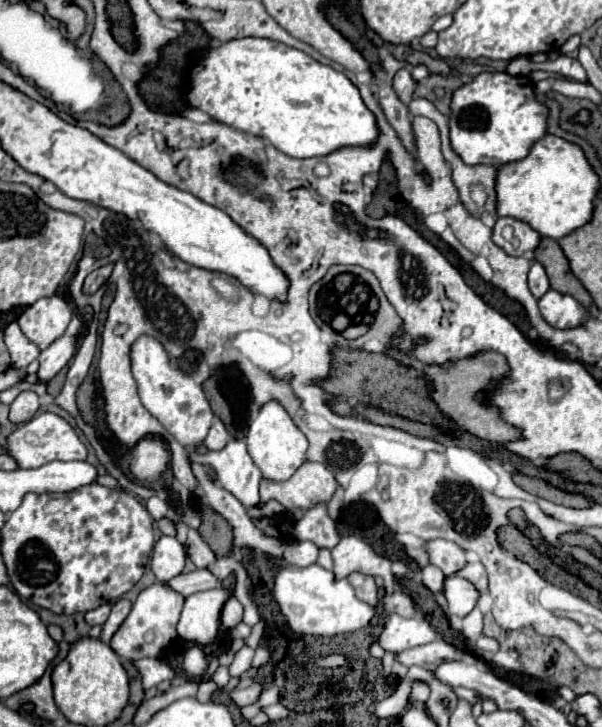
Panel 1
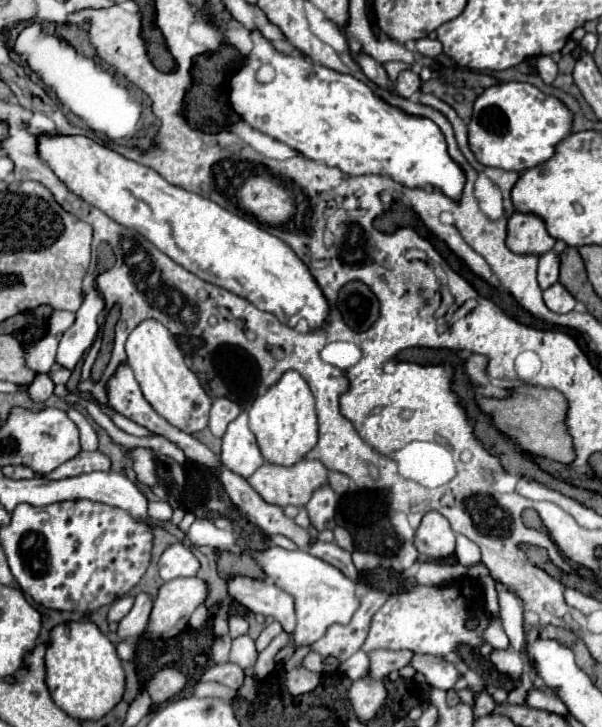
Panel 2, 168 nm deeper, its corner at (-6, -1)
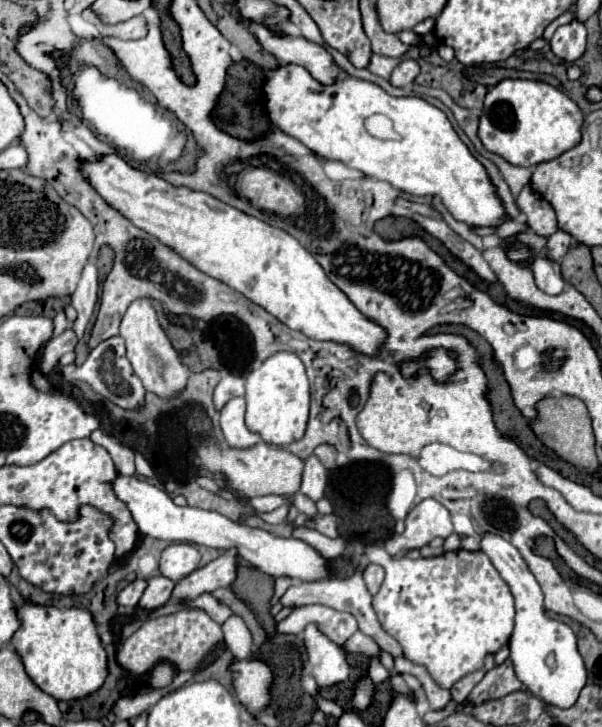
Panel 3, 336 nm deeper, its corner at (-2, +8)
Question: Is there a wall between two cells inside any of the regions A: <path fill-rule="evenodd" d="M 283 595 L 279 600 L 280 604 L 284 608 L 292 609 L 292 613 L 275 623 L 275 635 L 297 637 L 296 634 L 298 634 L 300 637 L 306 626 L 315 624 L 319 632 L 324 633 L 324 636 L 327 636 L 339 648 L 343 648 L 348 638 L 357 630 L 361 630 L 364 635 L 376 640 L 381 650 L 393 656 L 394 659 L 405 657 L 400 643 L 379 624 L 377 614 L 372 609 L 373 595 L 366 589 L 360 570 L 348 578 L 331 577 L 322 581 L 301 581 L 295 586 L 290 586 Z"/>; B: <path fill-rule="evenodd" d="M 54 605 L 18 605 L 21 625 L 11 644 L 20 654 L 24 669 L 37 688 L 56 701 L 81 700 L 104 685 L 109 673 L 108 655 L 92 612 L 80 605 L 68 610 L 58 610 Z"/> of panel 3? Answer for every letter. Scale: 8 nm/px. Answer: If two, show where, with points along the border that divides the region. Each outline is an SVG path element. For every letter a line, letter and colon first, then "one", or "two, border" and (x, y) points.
A: two, border (292, 609), (311, 603), (328, 605), (338, 610), (350, 612), (355, 618), (359, 629)
B: one

